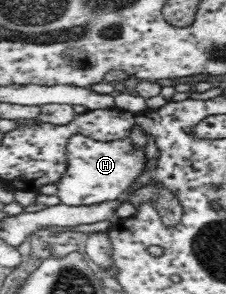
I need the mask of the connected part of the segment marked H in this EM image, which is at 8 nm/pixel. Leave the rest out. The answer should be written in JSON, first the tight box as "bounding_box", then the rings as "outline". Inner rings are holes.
{"bounding_box":[57,136,147,204],"outline":[[[71,136],[65,150],[67,168],[59,178],[57,196],[63,204],[99,204],[117,200],[125,195],[135,181],[147,171],[145,146],[133,144],[130,136],[120,140],[102,142],[87,136]]]}

